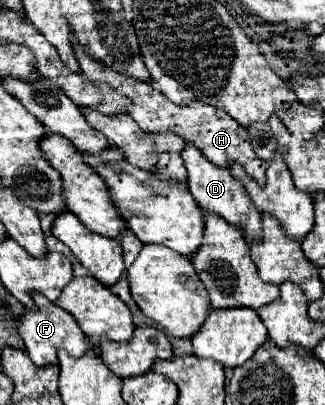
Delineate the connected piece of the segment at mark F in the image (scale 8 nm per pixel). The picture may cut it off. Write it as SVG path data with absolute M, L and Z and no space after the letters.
M37 295L37 307L33 311L25 309L25 315L21 317L21 337L25 341L25 349L31 357L31 361L39 367L43 365L55 365L57 363L57 349L67 349L71 357L81 357L87 353L87 337L77 325L77 321L55 303L49 303L49 299L41 299Z

